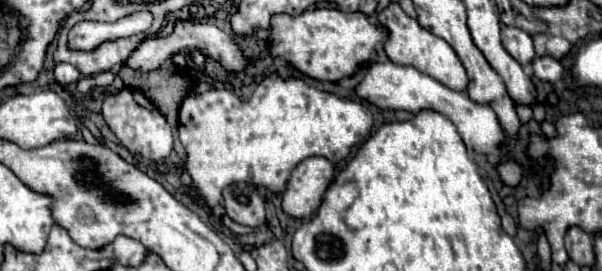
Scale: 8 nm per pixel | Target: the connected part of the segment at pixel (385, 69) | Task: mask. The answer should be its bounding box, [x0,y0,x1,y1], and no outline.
[355,61,503,153]

